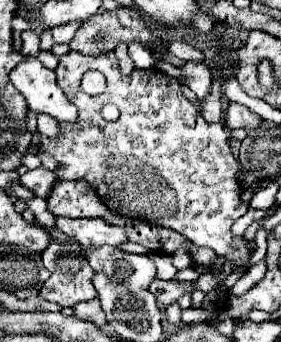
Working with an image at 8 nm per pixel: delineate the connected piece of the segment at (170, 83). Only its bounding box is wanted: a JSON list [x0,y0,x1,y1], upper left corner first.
[33,52,251,272]

